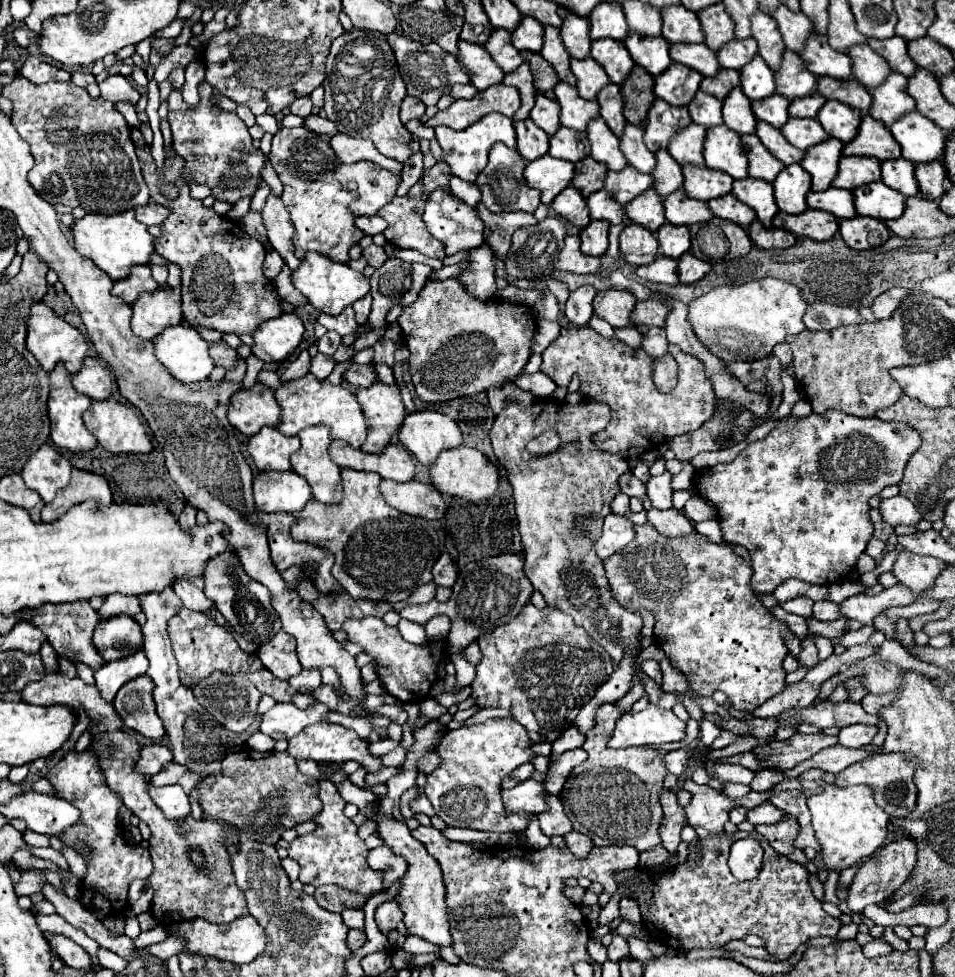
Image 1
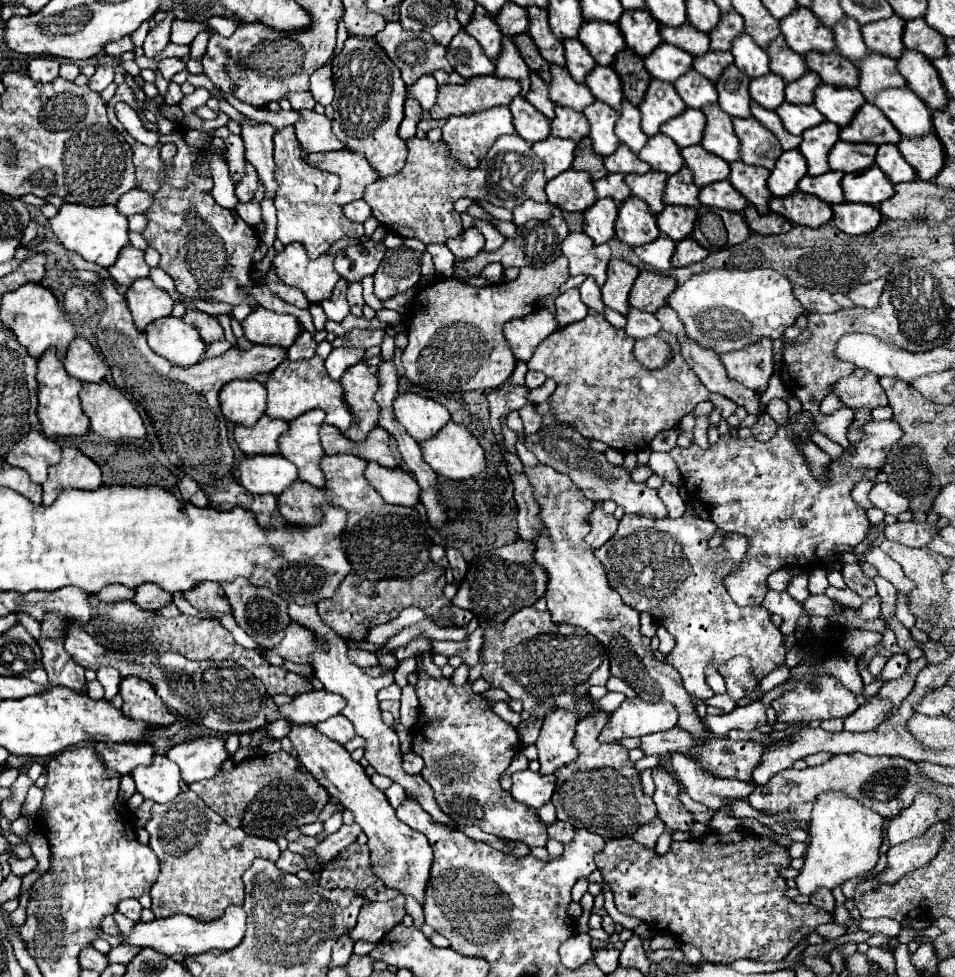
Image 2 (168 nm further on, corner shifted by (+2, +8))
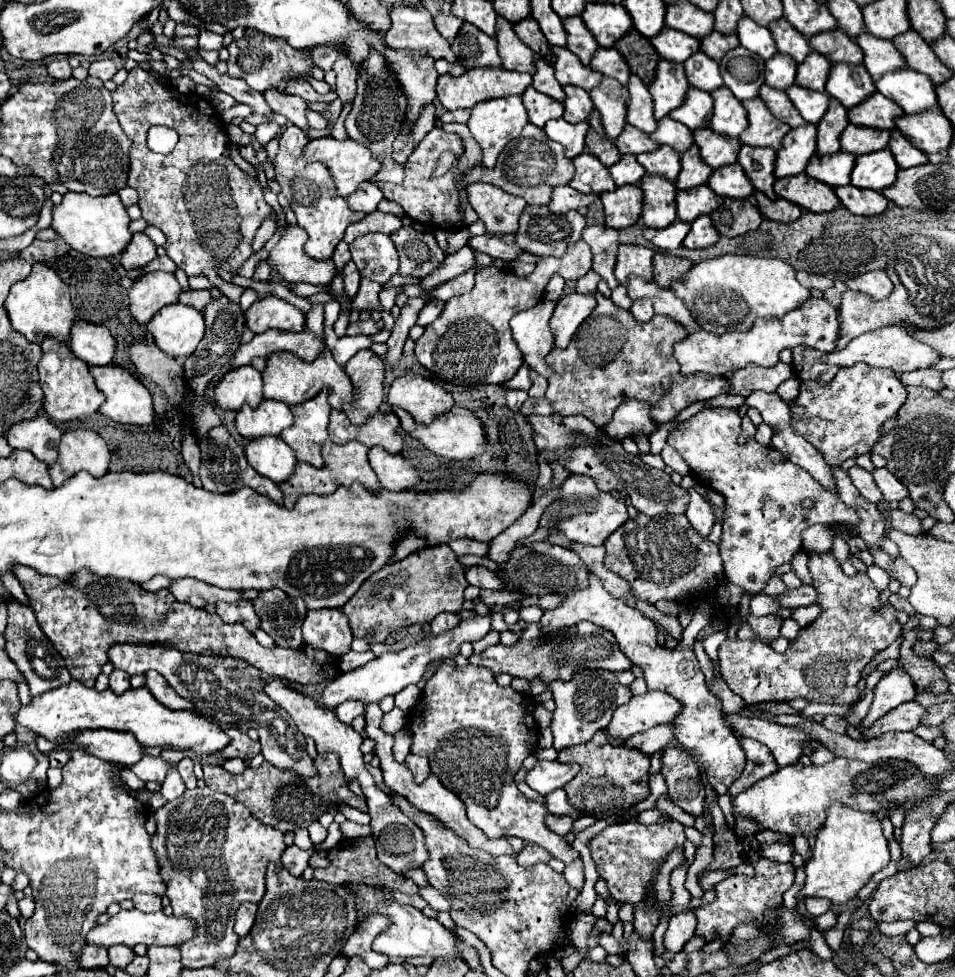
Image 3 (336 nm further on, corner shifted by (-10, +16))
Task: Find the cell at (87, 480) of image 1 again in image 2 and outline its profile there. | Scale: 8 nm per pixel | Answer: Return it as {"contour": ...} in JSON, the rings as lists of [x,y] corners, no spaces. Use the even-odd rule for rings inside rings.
{"contour":[[[73,446],[63,448],[59,464],[49,468],[49,478],[43,484],[43,506],[51,506],[63,488],[95,490],[101,486],[99,466]]]}

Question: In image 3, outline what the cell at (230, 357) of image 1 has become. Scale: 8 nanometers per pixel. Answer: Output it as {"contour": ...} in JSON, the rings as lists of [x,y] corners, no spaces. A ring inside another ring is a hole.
{"contour":[[[183,290],[179,296],[179,302],[203,312],[203,308],[207,308],[207,304],[211,302],[211,294],[209,294],[209,290],[189,290],[189,292]]]}

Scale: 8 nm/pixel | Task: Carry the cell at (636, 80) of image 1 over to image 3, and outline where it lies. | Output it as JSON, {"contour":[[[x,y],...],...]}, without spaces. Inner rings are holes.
{"contour":[[[631,30],[621,40],[617,40],[615,48],[623,54],[631,72],[637,74],[645,82],[645,86],[649,86],[655,78],[655,68],[659,62],[659,54],[651,46],[651,42],[637,30]]]}

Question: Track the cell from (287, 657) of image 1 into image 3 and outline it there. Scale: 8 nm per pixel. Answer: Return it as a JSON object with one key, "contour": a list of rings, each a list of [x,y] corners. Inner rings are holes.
{"contour":[[[309,610],[303,622],[303,644],[325,650],[327,654],[341,658],[351,646],[349,620],[341,610]]]}

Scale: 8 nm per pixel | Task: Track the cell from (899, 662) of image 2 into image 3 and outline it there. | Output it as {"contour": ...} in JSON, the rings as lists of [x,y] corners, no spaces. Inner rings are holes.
{"contour":[[[917,640],[915,644],[915,656],[923,656],[923,658],[931,658],[931,654],[937,650],[935,642],[921,642]]]}

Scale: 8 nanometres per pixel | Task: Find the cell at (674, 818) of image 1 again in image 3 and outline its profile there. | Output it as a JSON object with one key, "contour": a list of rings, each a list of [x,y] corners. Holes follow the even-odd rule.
{"contour":[[[669,746],[661,756],[661,764],[671,802],[695,818],[703,816],[705,786],[695,760],[679,746]]]}

